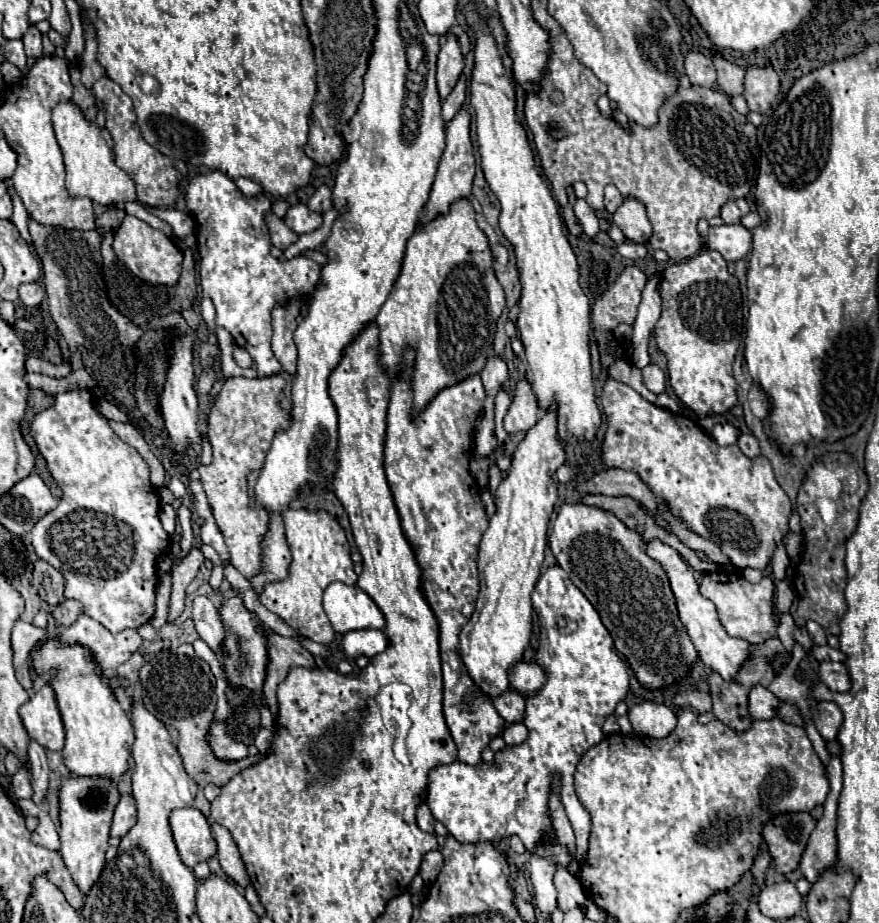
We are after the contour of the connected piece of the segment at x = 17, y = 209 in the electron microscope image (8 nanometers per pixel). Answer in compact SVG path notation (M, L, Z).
M6 179L6 185L8 185L8 193L10 193L10 197L12 197L12 203L14 203L14 215L12 215L12 223L18 227L18 231L20 231L22 239L24 239L24 241L28 241L28 245L30 245L32 253L36 255L36 249L34 249L34 245L32 245L32 239L30 239L30 233L28 233L28 223L26 223L26 219L28 219L28 213L26 213L26 207L24 207L22 199L18 197L16 189L12 187L12 181L10 181L10 179Z

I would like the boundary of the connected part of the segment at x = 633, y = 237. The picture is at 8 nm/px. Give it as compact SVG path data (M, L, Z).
M626 197L624 203L614 211L614 223L622 229L626 239L634 243L646 243L652 235L652 225L646 215L646 207L634 197Z

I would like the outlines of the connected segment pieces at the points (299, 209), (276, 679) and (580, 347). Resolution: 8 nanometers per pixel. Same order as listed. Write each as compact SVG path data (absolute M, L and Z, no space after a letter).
M298 203L292 205L284 217L284 223L296 233L296 235L304 235L304 233L312 233L322 225L322 215L310 211L306 205Z
M270 633L268 657L270 663L268 663L268 677L264 683L264 697L272 715L278 717L278 701L276 701L278 685L286 679L290 669L294 667L316 669L316 661L312 653L300 645L300 641L292 637L280 637L276 633Z
M474 5L466 7L466 19L476 29L476 47L474 47L476 65L472 71L470 93L472 93L472 105L474 105L476 123L478 123L478 151L482 157L482 171L486 175L486 181L502 203L500 229L506 235L506 239L514 245L514 253L518 259L522 297L520 297L520 315L518 315L516 327L520 329L520 339L524 343L526 357L532 369L532 379L534 379L532 387L534 387L534 393L538 395L538 403L542 409L548 409L552 401L558 403L560 439L564 439L566 443L574 439L590 441L596 437L596 431L600 427L600 411L594 401L596 397L594 397L594 375L592 375L592 355L590 355L590 303L584 289L578 283L580 279L578 261L562 231L562 219L558 215L554 197L536 169L526 131L516 117L514 87L506 75L506 69L502 67L490 27L488 23L478 19Z

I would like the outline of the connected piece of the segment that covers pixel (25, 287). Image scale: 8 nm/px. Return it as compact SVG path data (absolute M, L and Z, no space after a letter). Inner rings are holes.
M34 281L34 283L22 283L18 293L20 293L20 301L26 307L38 307L46 295L46 289L40 281Z

